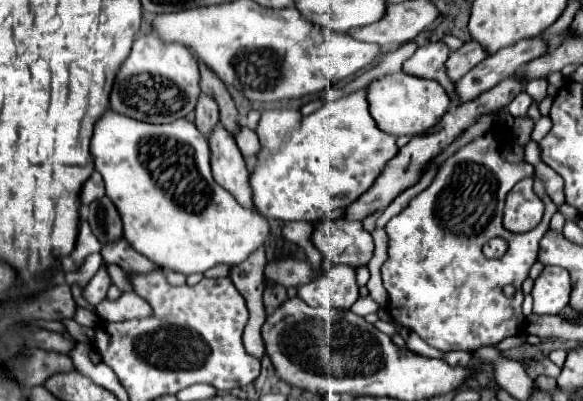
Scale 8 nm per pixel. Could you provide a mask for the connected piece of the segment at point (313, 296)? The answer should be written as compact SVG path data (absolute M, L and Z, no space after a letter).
M335 265L329 273L299 289L301 299L311 307L349 309L359 297L355 269L349 265Z

